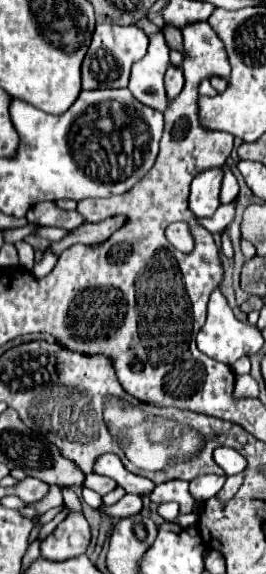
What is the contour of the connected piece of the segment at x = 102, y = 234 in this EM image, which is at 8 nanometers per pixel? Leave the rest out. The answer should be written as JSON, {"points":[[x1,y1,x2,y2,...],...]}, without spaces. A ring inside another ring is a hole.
{"points":[[111,217,105,219,97,225,91,223,83,223,77,229,71,229,69,235,65,235,61,241,55,241,49,245,49,251,53,255,61,255,61,251,65,251,67,247,71,247,73,243,83,243,83,245,101,245,103,241,107,241,107,237,119,229,123,225,123,217]]}

